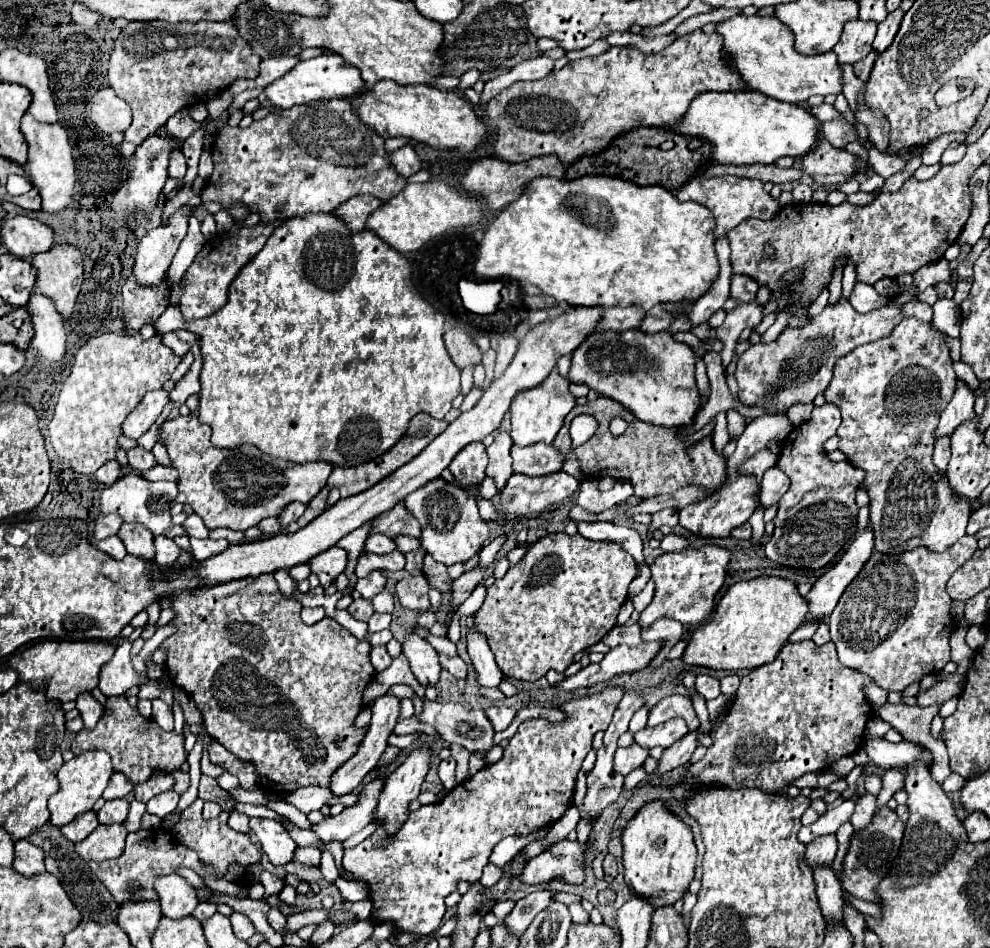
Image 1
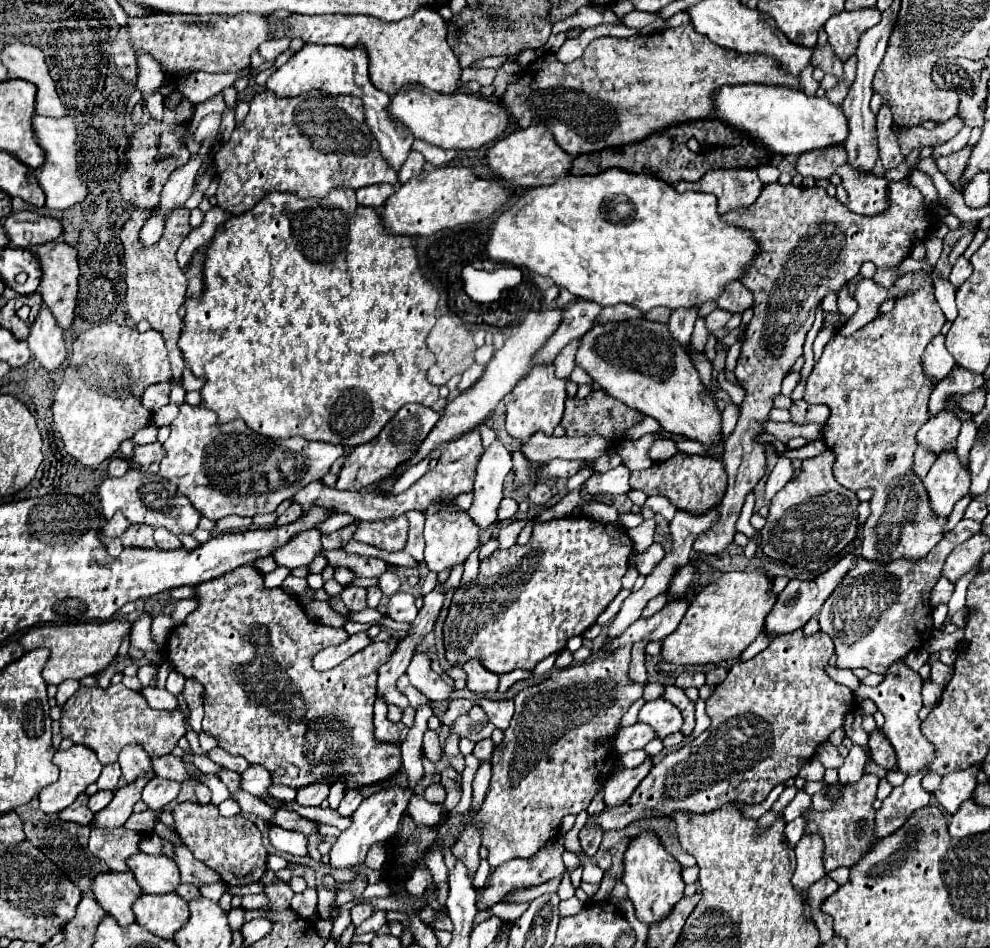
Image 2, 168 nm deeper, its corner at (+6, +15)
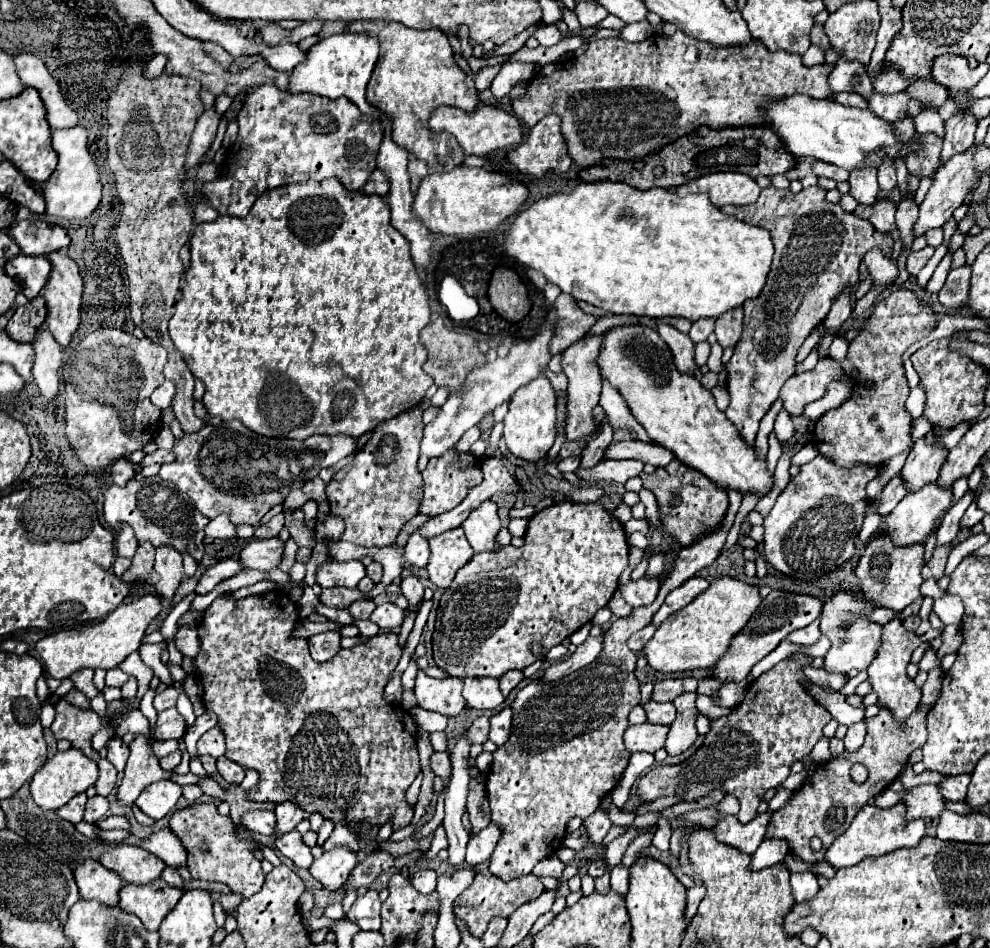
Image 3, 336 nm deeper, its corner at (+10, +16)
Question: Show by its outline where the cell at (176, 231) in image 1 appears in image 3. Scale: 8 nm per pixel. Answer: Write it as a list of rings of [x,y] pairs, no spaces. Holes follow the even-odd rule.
[[[212,106],[212,108],[204,110],[204,114],[198,118],[196,130],[192,134],[192,142],[190,142],[190,148],[188,148],[186,166],[194,166],[194,164],[198,164],[202,160],[202,156],[206,156],[208,148],[214,142],[218,124],[220,124],[220,114],[216,112],[216,108]]]

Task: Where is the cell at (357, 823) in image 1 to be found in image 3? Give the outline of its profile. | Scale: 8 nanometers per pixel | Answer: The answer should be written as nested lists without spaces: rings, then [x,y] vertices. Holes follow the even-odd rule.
[[[270,810],[246,812],[246,814],[242,814],[240,822],[242,822],[244,828],[248,828],[252,832],[258,832],[258,834],[264,834],[264,836],[274,834],[274,826],[276,826],[274,812],[270,812]]]

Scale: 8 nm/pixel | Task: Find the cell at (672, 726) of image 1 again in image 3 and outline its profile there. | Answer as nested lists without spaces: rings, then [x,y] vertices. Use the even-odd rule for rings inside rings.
[[[648,702],[648,704],[644,704],[644,710],[648,714],[648,722],[656,722],[656,724],[670,726],[672,720],[676,718],[676,708],[674,708],[672,702],[666,702],[666,704]]]

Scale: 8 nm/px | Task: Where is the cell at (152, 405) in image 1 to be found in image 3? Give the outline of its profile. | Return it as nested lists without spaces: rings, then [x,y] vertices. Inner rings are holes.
[[[164,380],[164,384],[162,386],[158,386],[154,392],[152,392],[152,396],[150,396],[150,400],[152,400],[152,404],[156,404],[158,408],[168,408],[170,406],[170,402],[172,402],[172,398],[174,398],[174,394],[176,394],[176,386],[170,382],[170,380]]]

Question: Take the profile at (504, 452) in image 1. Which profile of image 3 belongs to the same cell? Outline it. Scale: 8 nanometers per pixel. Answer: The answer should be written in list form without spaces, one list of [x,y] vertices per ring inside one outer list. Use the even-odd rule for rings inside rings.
[[[486,500],[464,520],[462,528],[474,552],[498,552],[502,548],[496,542],[496,534],[500,532],[500,518],[496,510],[498,506],[492,500]]]

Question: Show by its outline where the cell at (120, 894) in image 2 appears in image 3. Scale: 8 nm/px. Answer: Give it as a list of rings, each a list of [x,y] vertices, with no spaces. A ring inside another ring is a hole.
[[[84,860],[74,870],[74,880],[84,900],[100,900],[102,904],[118,904],[118,890],[122,880],[116,872],[110,872],[96,860]]]

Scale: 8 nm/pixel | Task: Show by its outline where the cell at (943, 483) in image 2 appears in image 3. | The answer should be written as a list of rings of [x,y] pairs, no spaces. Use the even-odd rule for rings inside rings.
[[[926,484],[916,494],[906,494],[904,500],[886,516],[886,526],[878,528],[878,534],[892,538],[896,546],[920,544],[932,530],[934,520],[944,512],[952,500],[950,488]]]

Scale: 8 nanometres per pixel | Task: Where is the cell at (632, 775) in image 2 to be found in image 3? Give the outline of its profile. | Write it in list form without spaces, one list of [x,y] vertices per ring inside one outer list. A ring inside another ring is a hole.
[[[598,810],[598,812],[594,812],[592,816],[588,816],[588,818],[584,820],[584,828],[586,828],[586,834],[588,834],[590,842],[592,842],[594,846],[598,846],[598,844],[604,840],[604,836],[608,834],[608,830],[612,828],[612,822],[608,820],[606,812]]]

